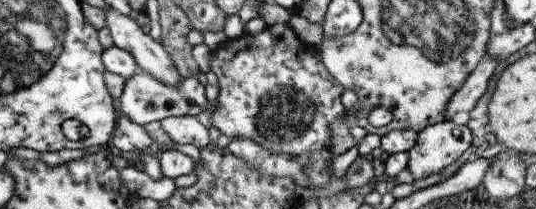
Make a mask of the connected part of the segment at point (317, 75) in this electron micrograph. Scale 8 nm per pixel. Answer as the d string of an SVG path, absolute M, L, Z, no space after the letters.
M288 24L266 25L266 29L257 35L244 32L237 39L229 39L222 47L209 51L209 61L210 71L218 78L218 95L214 101L206 101L206 109L200 111L199 118L206 127L213 125L228 138L248 138L270 153L295 155L305 160L310 152L327 150L330 124L336 116L344 118L348 129L356 125L360 105L354 103L348 109L344 107L340 96L345 89L324 70L320 51L302 45Z

